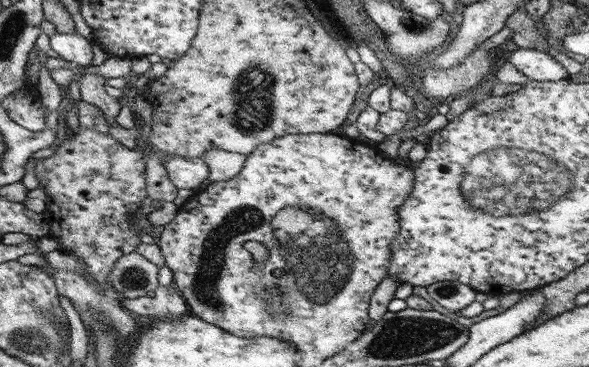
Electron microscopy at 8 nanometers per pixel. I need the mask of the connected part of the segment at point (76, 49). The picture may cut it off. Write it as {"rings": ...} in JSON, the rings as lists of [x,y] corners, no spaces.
{"rings":[[[57,32],[53,33],[49,39],[51,49],[59,55],[59,58],[65,59],[79,66],[89,66],[93,60],[93,51],[90,42],[75,32]]]}

